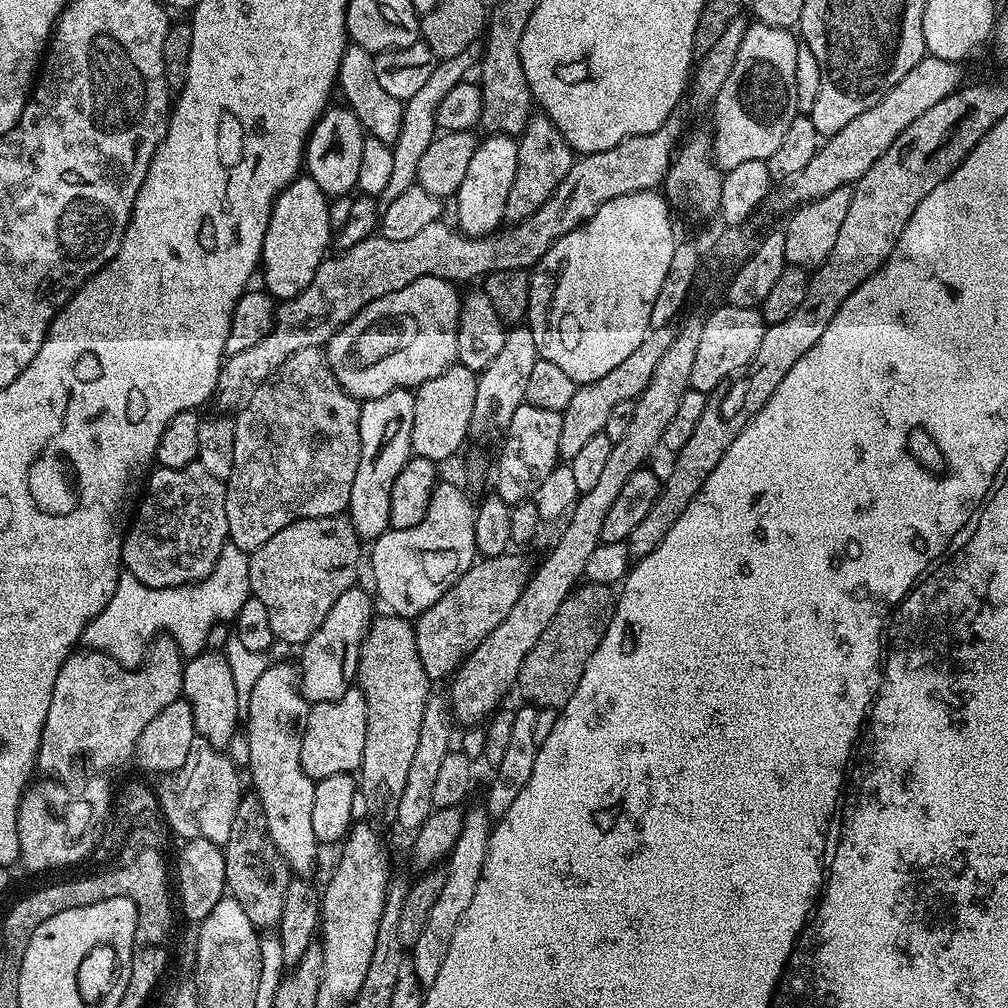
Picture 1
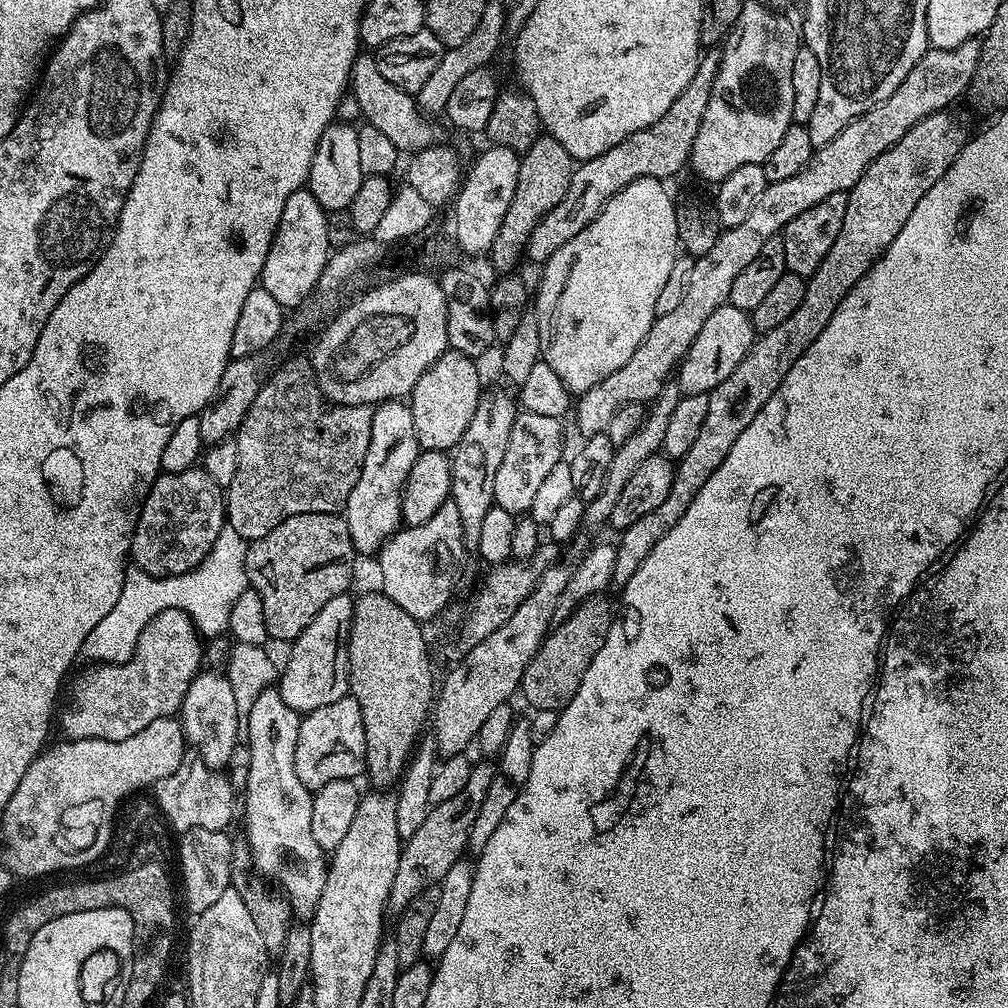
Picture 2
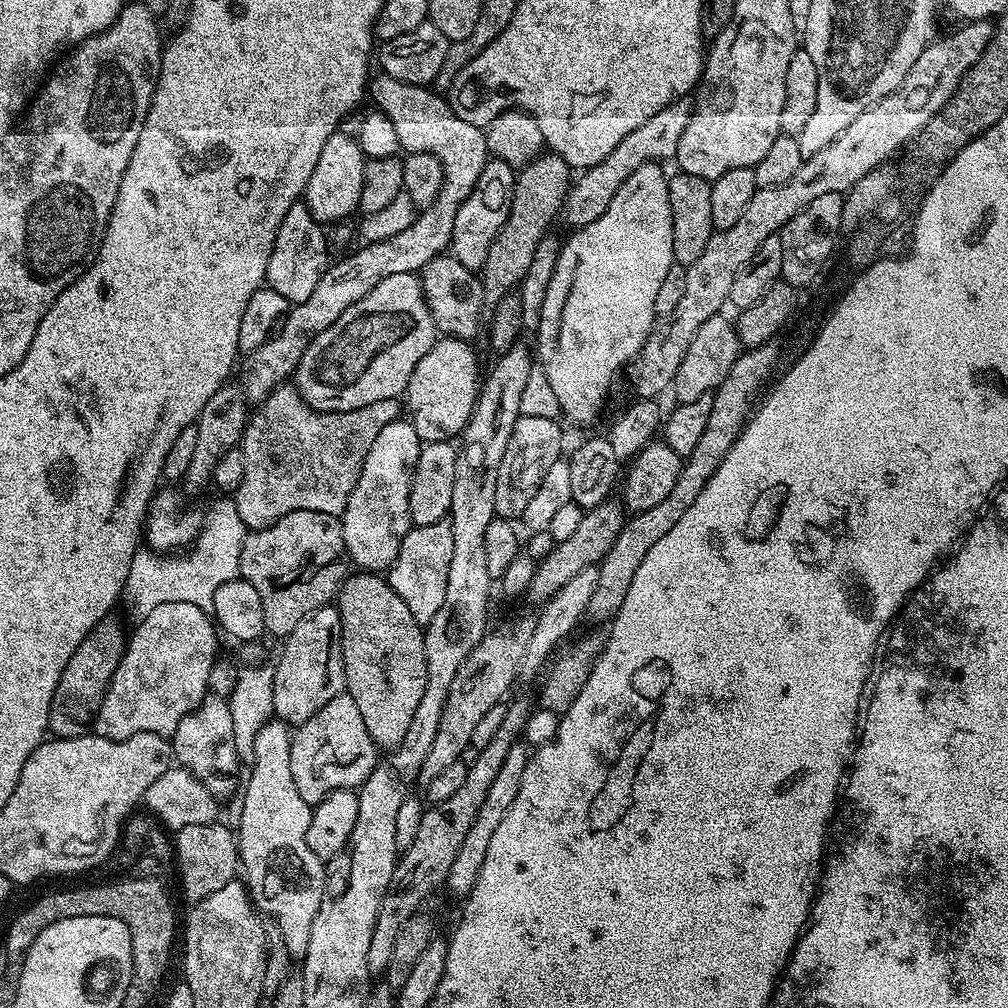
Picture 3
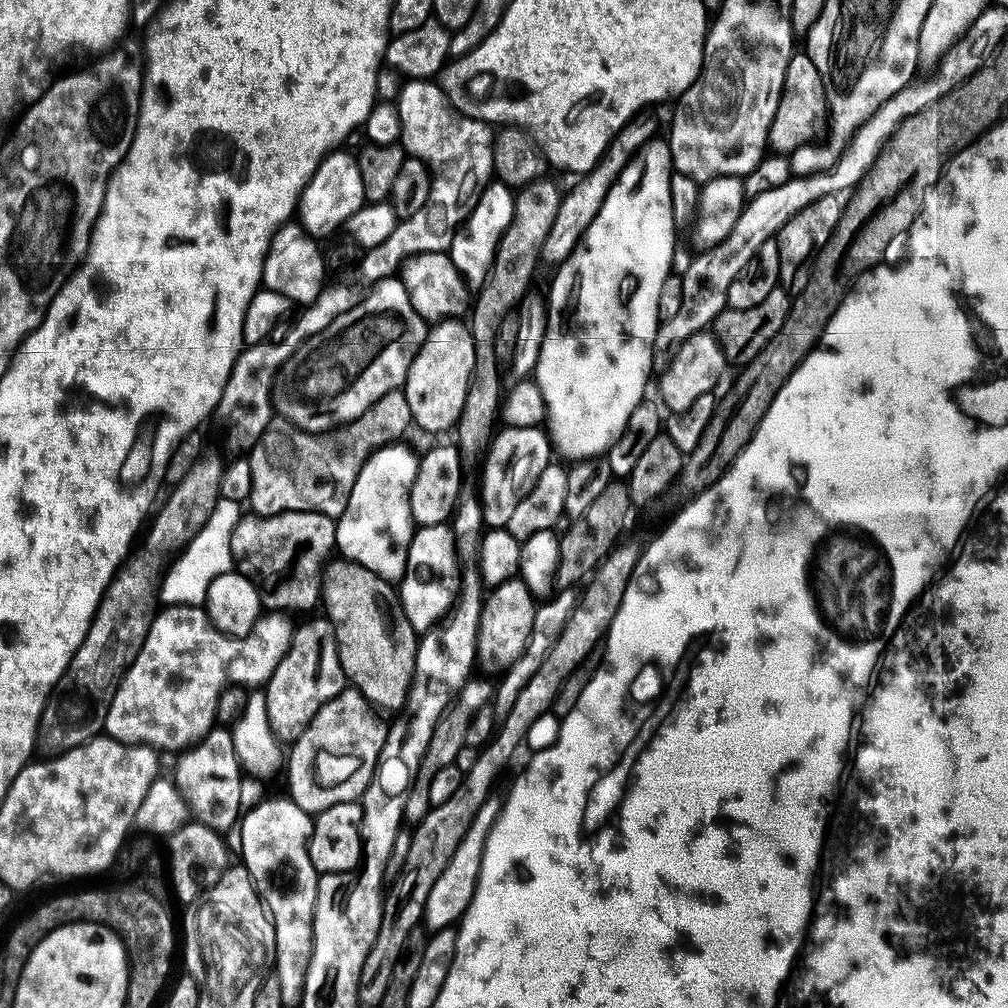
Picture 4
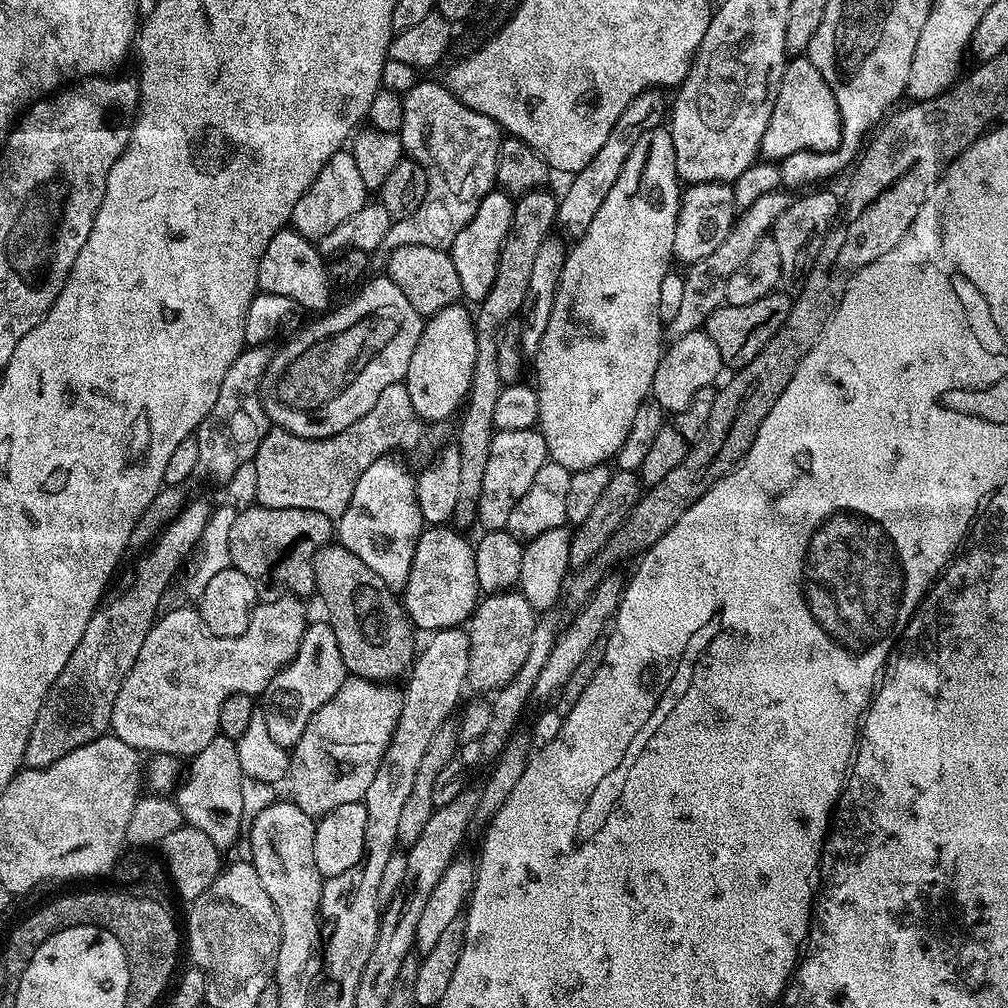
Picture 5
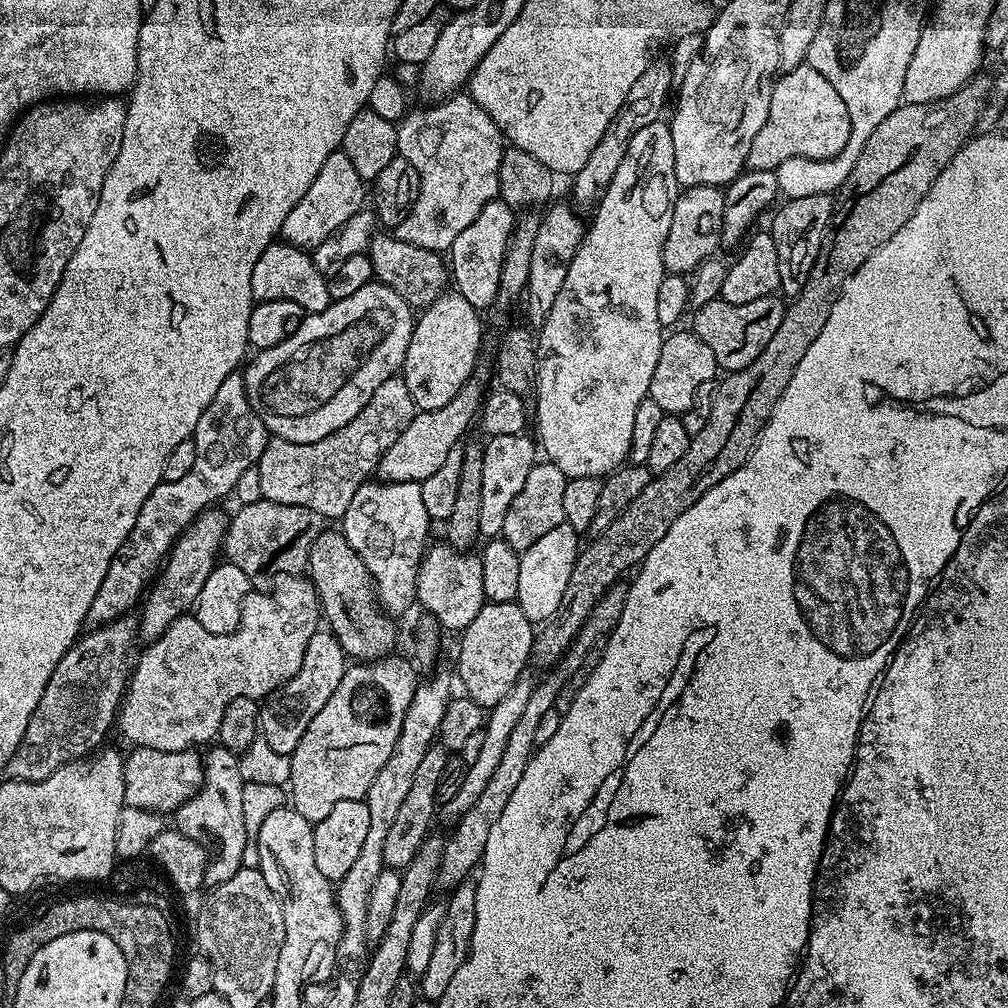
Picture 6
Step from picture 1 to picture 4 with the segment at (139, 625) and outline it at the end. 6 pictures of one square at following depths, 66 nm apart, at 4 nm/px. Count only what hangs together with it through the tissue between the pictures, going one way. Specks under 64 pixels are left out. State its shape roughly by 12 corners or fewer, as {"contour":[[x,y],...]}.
{"contour":[[223,498],[167,565],[165,605],[203,605],[233,571],[240,502]]}

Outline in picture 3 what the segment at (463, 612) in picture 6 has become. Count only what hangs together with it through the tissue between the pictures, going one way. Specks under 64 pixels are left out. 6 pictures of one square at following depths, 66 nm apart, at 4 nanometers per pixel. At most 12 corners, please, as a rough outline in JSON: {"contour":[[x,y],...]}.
{"contour":[[414,526],[386,579],[426,626],[446,598],[454,534]]}

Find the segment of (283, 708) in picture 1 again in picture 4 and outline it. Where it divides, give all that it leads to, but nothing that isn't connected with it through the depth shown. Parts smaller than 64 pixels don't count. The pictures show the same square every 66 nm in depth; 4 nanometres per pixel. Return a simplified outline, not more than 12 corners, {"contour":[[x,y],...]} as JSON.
{"contour":[[271,796],[238,824],[276,931],[282,1002],[304,996],[321,873],[313,817]]}

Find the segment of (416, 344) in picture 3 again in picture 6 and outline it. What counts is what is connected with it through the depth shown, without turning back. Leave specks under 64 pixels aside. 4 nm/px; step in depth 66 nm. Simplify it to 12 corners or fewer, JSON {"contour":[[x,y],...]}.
{"contour":[[379,282],[305,315],[242,375],[275,439],[318,442],[403,369]]}

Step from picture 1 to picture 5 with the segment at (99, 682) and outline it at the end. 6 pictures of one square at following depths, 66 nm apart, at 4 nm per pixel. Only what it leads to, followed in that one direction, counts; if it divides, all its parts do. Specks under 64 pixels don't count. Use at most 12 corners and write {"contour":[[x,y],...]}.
{"contour":[[292,594],[213,636],[195,607],[152,625],[114,698],[141,754],[198,755],[234,694],[259,697],[310,617]]}

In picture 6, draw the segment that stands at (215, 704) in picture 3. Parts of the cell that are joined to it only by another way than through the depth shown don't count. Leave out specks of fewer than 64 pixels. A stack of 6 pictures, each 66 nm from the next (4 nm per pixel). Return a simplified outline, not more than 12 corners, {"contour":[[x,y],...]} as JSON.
{"contour":[[240,756],[203,757],[200,789],[174,813],[178,831],[210,850],[209,889],[244,864]]}

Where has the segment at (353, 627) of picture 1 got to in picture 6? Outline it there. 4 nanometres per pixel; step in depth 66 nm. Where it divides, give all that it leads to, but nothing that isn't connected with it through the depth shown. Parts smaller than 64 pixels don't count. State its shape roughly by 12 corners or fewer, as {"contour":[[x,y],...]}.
{"contour":[[317,630],[298,674],[259,705],[259,735],[291,757],[338,690],[346,657]]}

